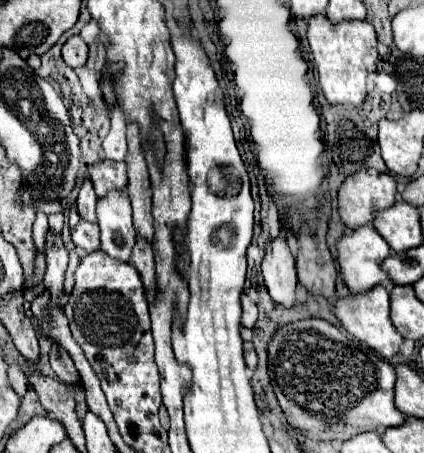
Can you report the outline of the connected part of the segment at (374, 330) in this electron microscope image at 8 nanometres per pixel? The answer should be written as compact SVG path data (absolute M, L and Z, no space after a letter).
M378 284L376 288L372 288L368 292L362 292L362 294L350 292L344 298L336 298L332 312L340 320L340 324L346 328L348 334L352 334L360 342L368 344L370 348L374 348L380 356L390 358L390 356L394 356L400 350L400 344L402 344L404 338L392 326L392 320L390 320L390 298L388 298L388 292L384 290L384 286Z

